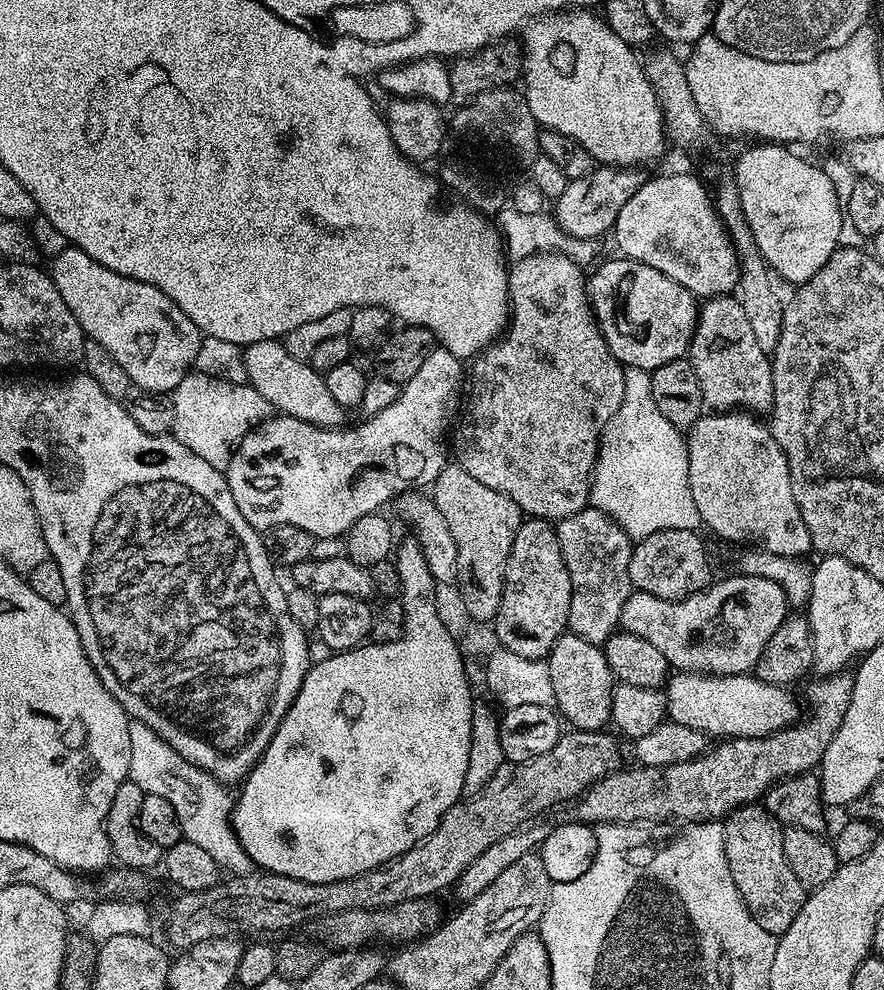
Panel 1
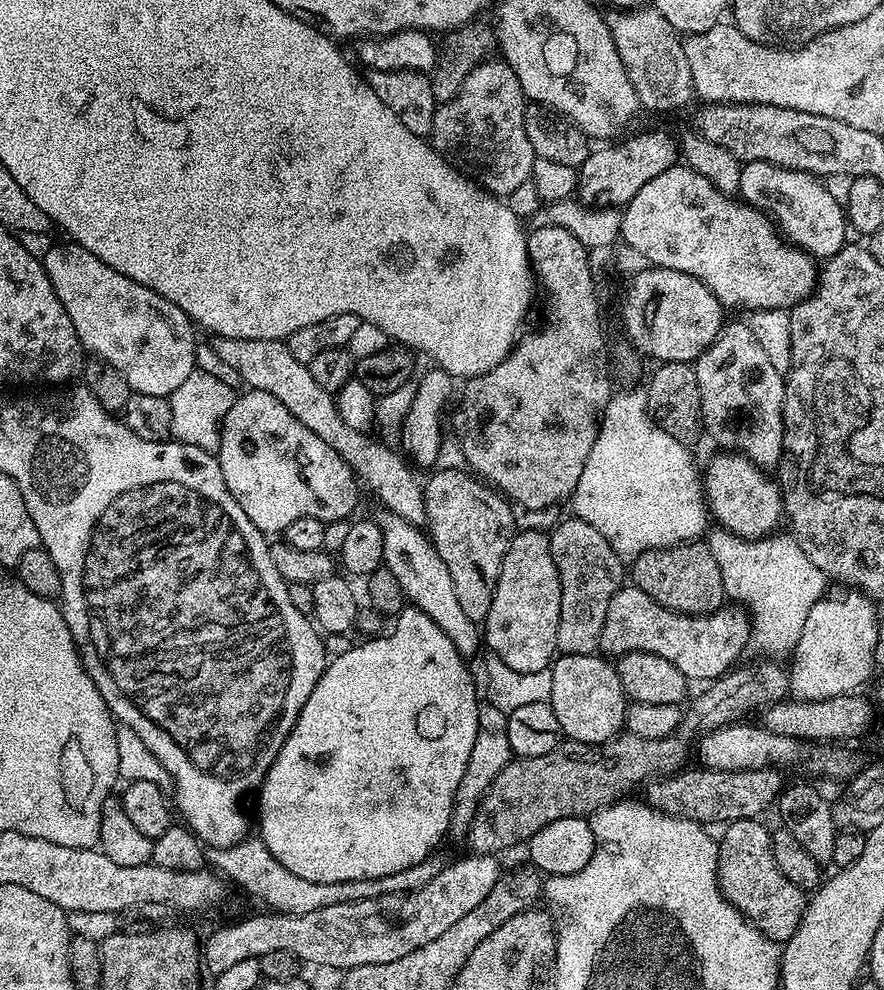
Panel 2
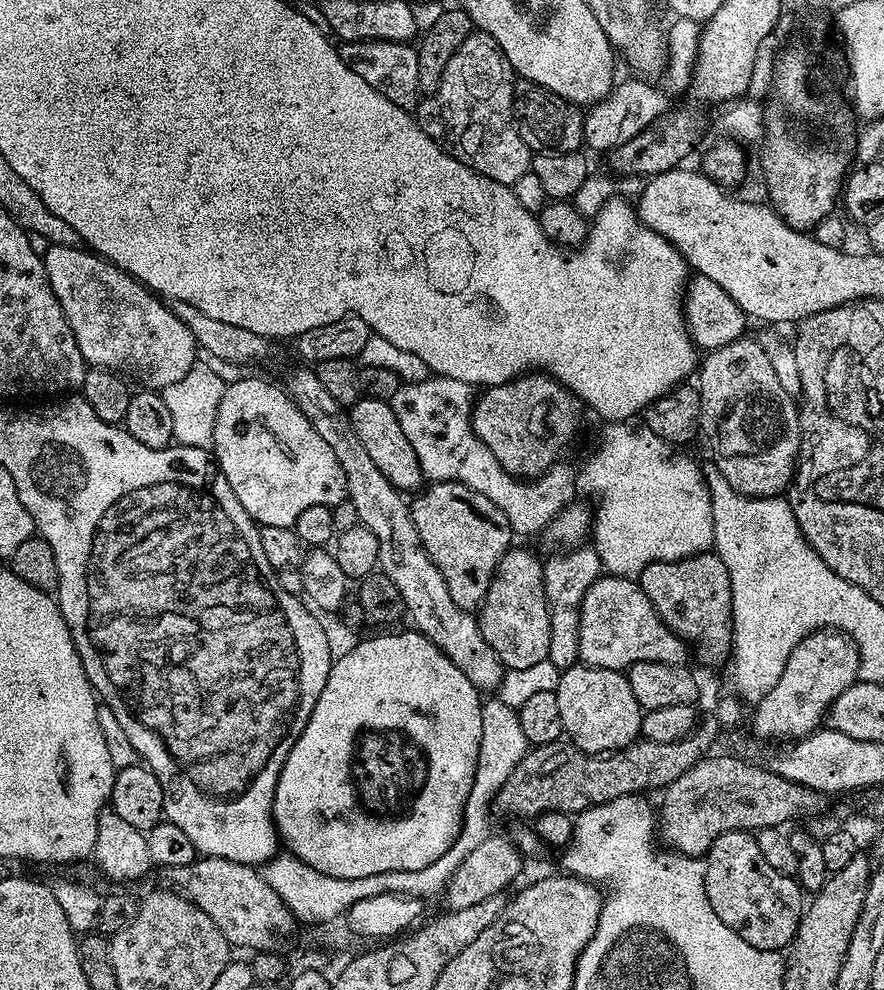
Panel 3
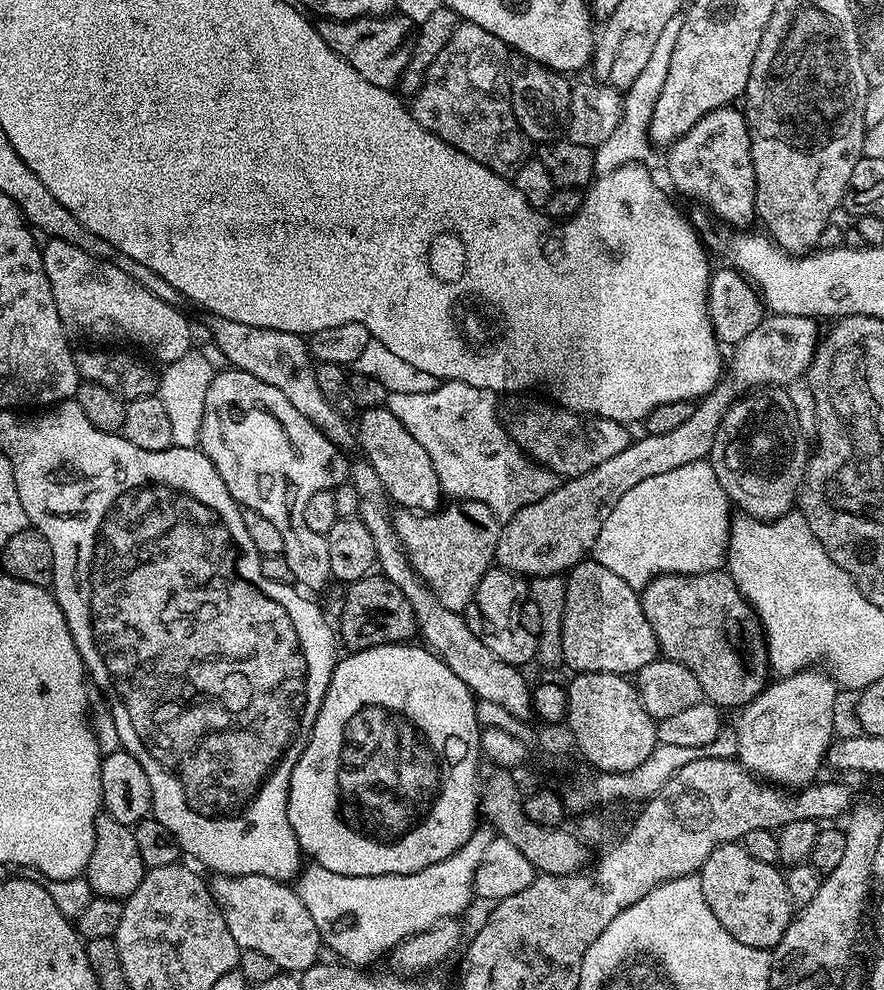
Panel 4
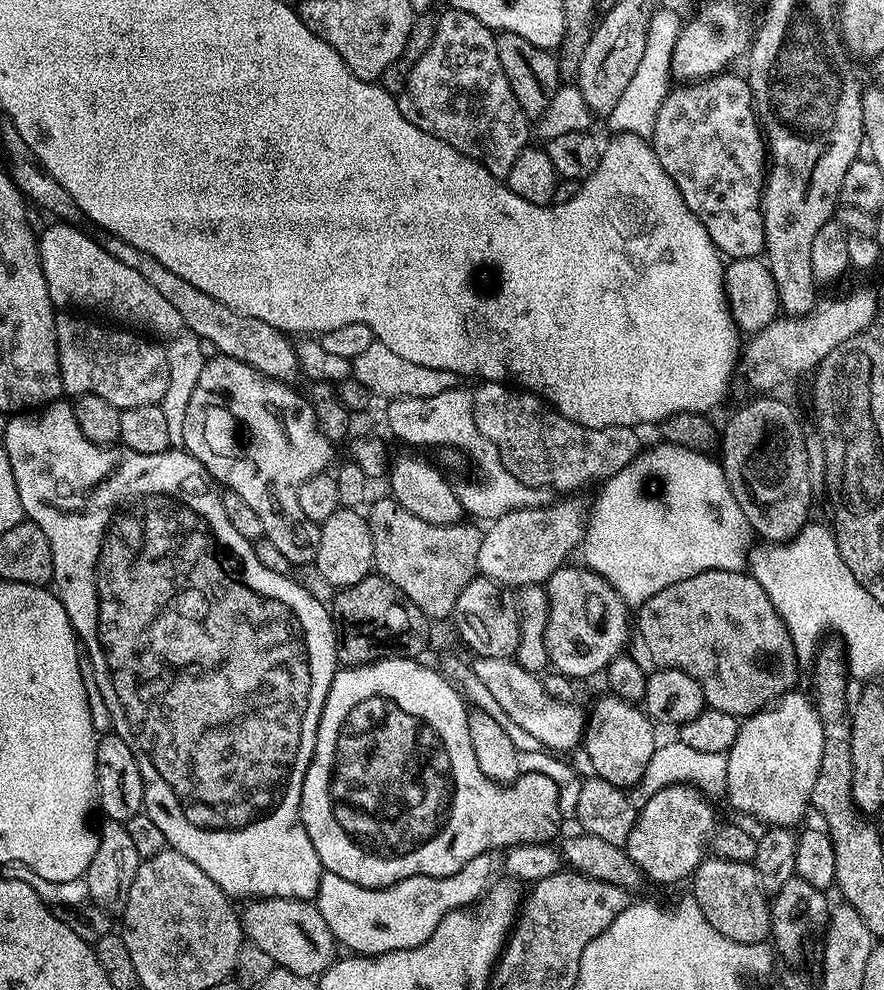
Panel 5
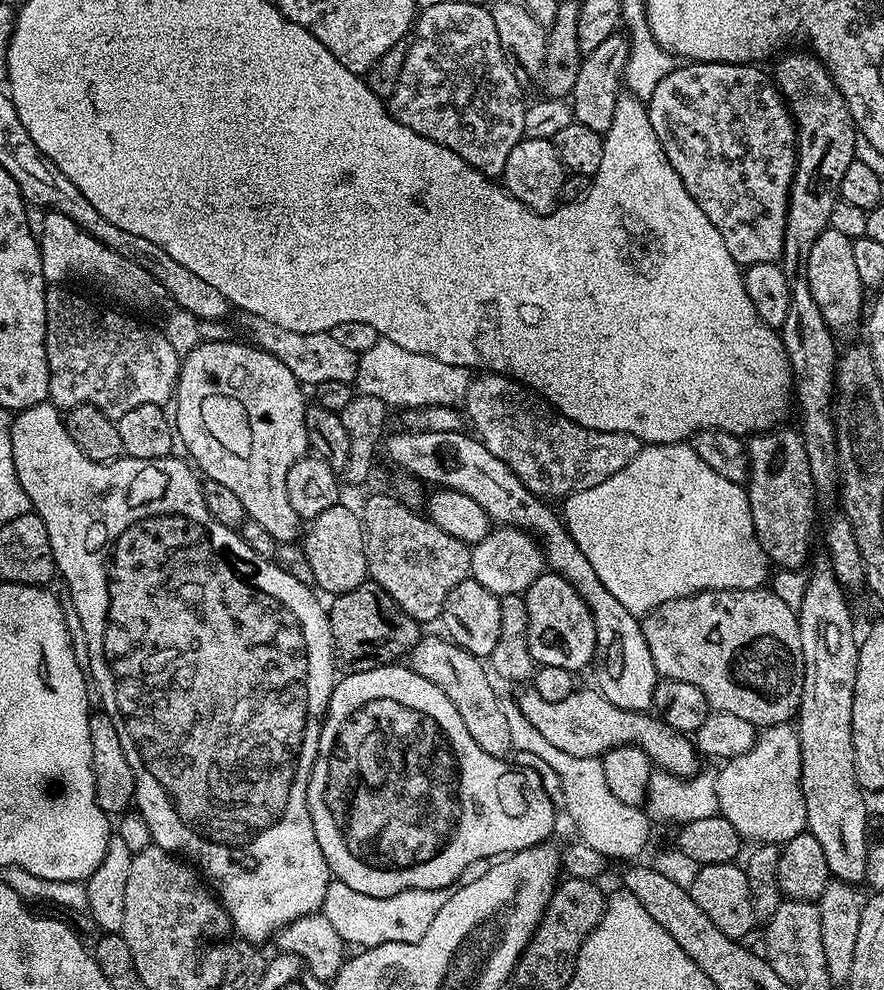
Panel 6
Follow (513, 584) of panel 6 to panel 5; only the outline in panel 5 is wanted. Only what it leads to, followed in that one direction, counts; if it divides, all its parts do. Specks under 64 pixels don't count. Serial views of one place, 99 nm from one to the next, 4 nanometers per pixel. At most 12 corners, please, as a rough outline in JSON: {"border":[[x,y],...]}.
{"border":[[560,498],[491,521],[479,575],[547,585],[581,547],[586,504]]}

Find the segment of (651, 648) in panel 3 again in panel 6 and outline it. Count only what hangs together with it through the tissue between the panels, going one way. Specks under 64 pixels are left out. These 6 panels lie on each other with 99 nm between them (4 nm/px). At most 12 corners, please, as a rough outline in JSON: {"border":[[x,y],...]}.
{"border":[[546,570],[522,594],[537,665],[579,673],[596,655],[594,618]]}

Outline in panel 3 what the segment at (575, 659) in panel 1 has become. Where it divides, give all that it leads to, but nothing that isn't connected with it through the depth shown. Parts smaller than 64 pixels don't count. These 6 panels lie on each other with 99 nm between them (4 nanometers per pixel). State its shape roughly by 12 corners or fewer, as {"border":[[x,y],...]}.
{"border":[[577,662],[555,691],[564,736],[593,754],[641,739],[623,671]]}

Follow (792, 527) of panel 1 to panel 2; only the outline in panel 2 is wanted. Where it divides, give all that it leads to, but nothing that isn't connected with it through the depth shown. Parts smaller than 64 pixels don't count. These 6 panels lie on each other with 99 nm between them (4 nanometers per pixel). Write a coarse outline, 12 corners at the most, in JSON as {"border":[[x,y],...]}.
{"border":[[735,450],[702,468],[711,519],[747,540],[782,524],[779,483]]}

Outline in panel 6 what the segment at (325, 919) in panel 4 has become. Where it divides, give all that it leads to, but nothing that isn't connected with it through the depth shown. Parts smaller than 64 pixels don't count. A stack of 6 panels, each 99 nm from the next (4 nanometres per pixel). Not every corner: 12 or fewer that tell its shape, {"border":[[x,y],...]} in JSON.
{"border":[[329,879],[322,915],[345,945],[418,942],[449,889],[370,898]]}

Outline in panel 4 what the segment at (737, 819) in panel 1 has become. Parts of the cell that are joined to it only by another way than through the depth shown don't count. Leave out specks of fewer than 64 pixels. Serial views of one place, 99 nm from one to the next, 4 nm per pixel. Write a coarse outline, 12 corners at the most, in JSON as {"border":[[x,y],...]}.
{"border":[[743,843],[698,875],[742,946],[775,949],[794,915],[784,872]]}

